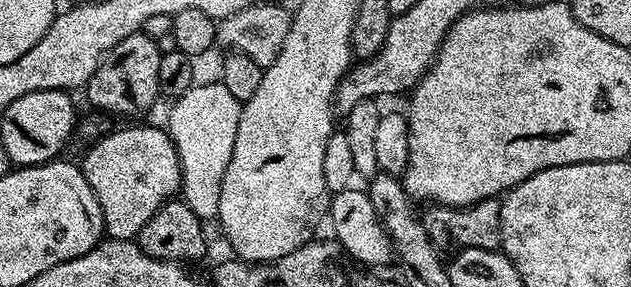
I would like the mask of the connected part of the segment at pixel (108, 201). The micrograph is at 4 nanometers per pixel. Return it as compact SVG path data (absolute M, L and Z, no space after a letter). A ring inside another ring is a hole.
M122 127L96 140L80 159L84 177L88 177L88 185L92 185L96 201L100 201L109 238L133 240L144 229L148 217L179 194L182 166L169 131L158 127Z

